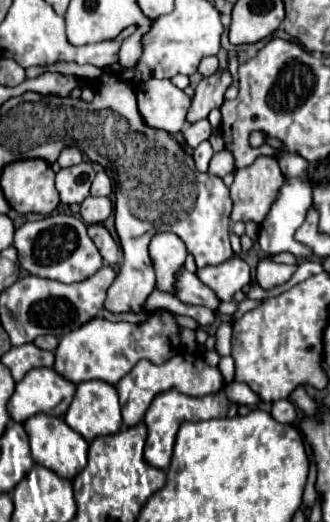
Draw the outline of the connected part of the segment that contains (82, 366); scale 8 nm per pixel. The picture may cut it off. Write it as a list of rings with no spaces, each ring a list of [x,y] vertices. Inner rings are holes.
[[[155,310],[145,322],[109,322],[105,318],[93,318],[83,328],[65,334],[55,350],[55,370],[73,384],[85,380],[103,380],[117,384],[139,360],[147,358],[153,364],[163,364],[177,356],[181,346],[181,326],[173,312]],[[165,330],[165,340],[163,340]]]

